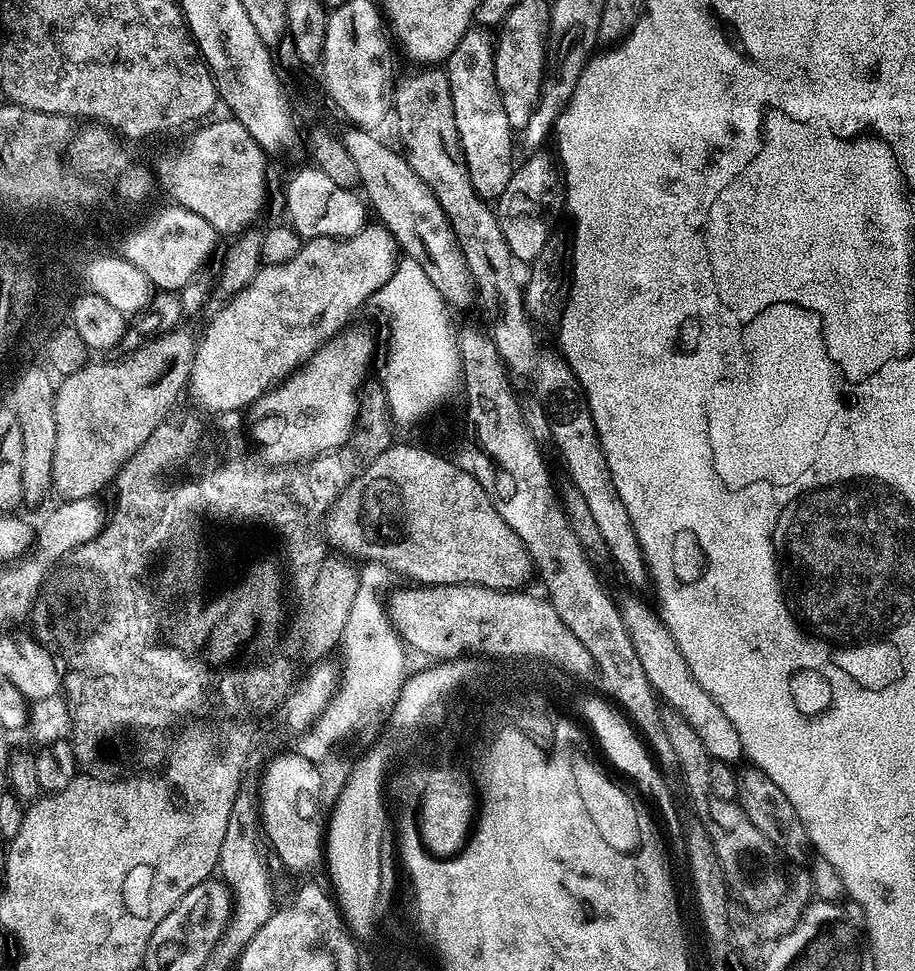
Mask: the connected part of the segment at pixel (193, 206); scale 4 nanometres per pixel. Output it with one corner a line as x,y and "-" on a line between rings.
226,116
224,120
207,124
201,125
202,128
180,150
161,158
158,164
158,180
172,196
173,203
204,216
220,234
226,234
229,230
230,218
234,218
237,229
247,229
259,216
266,200
266,154
235,117

